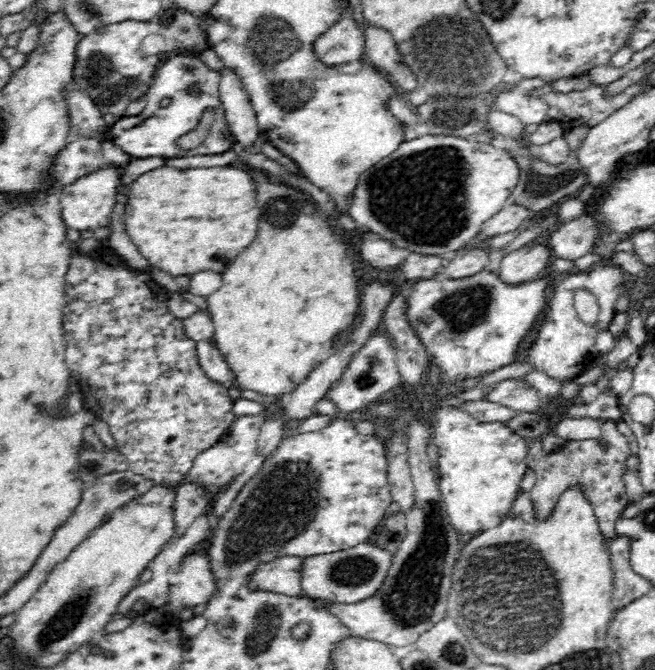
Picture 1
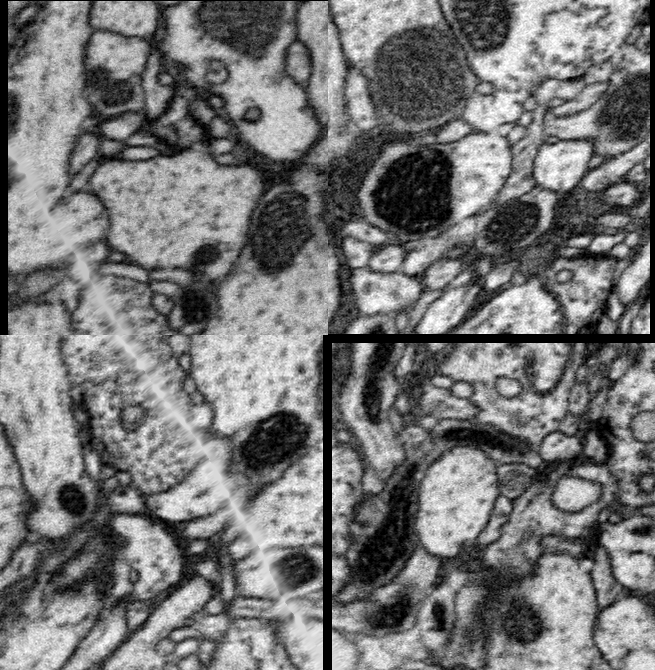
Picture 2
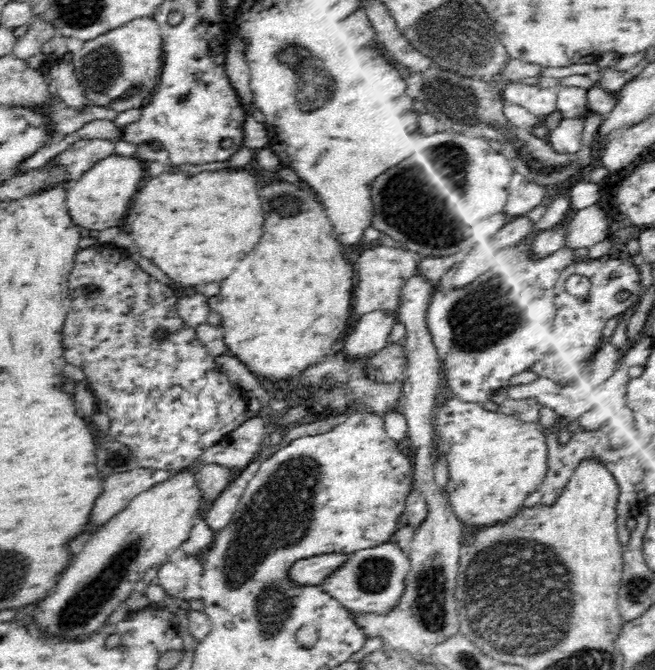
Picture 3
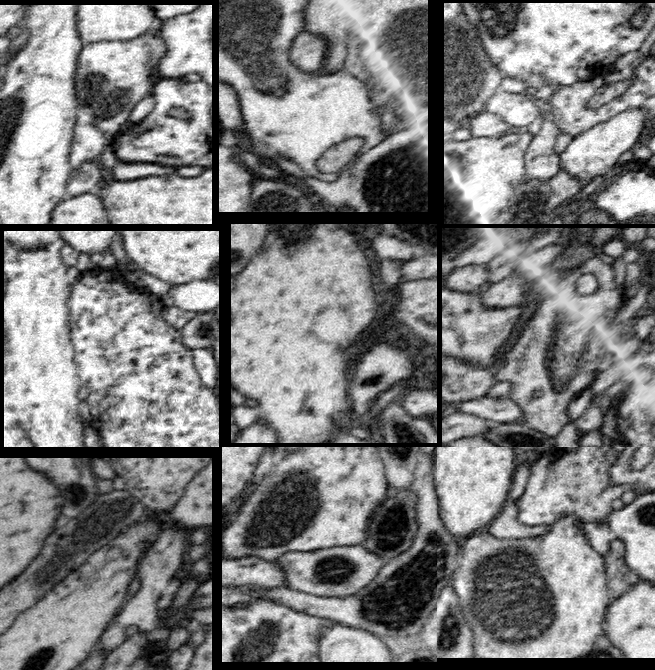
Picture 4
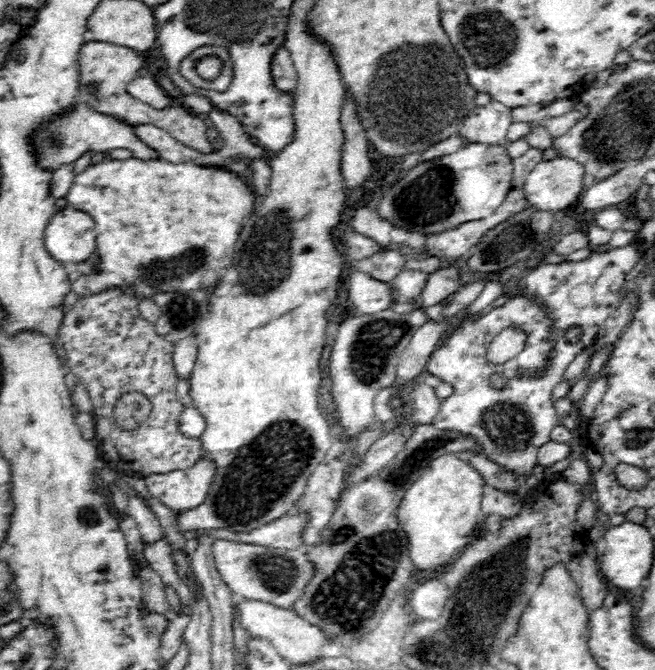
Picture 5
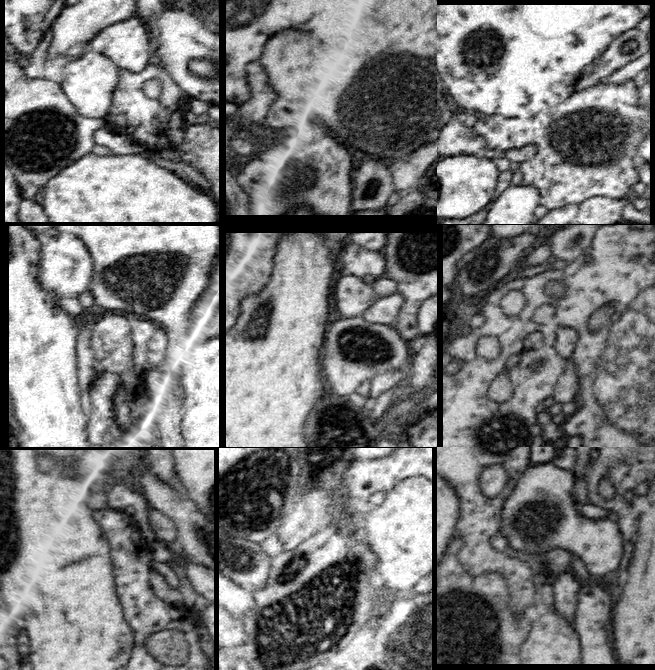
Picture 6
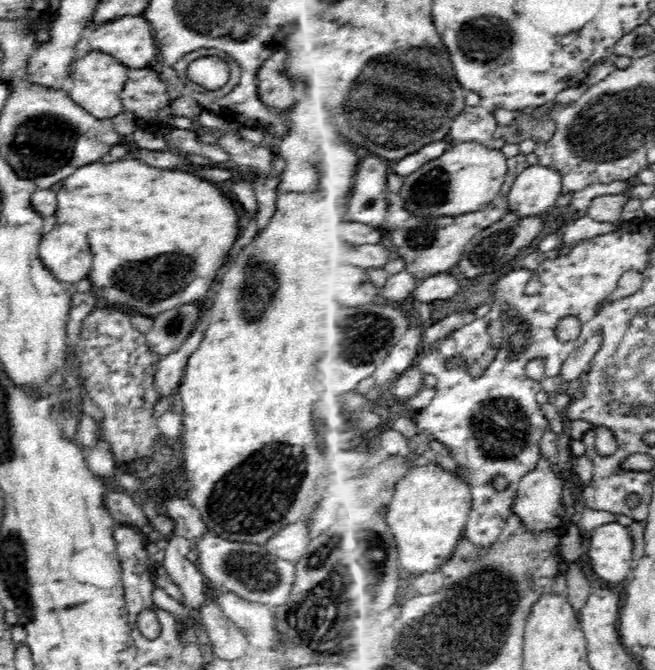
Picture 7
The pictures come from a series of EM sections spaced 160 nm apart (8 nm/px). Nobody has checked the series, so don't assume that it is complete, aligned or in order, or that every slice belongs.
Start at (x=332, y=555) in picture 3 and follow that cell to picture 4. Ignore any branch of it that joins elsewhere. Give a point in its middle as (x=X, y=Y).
(x=268, y=575)

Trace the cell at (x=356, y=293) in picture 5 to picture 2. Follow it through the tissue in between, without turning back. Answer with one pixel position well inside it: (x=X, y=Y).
(x=376, y=294)

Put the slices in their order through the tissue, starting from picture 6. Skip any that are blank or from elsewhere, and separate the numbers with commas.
6, 7, 5, 2, 4, 1, 3

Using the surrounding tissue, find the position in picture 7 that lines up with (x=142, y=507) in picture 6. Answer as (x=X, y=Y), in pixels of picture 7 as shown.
(x=145, y=514)

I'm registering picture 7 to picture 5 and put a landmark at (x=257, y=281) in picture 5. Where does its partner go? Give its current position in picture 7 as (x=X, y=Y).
(x=258, y=287)

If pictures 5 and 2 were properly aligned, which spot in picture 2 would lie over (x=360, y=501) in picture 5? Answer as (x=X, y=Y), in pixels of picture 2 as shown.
(x=361, y=504)

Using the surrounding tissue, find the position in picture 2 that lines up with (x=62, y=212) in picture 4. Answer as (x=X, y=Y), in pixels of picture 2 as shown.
(x=68, y=198)

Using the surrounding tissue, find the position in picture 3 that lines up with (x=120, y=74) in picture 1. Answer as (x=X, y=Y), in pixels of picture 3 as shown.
(x=123, y=78)

